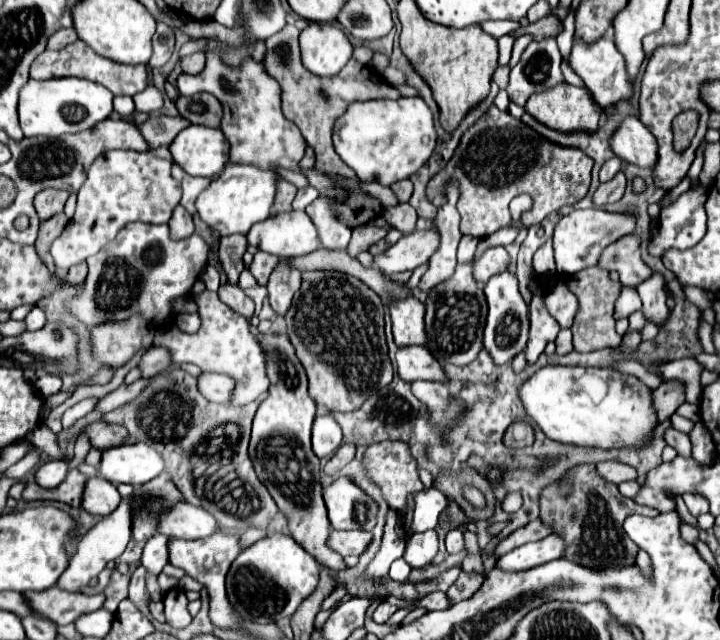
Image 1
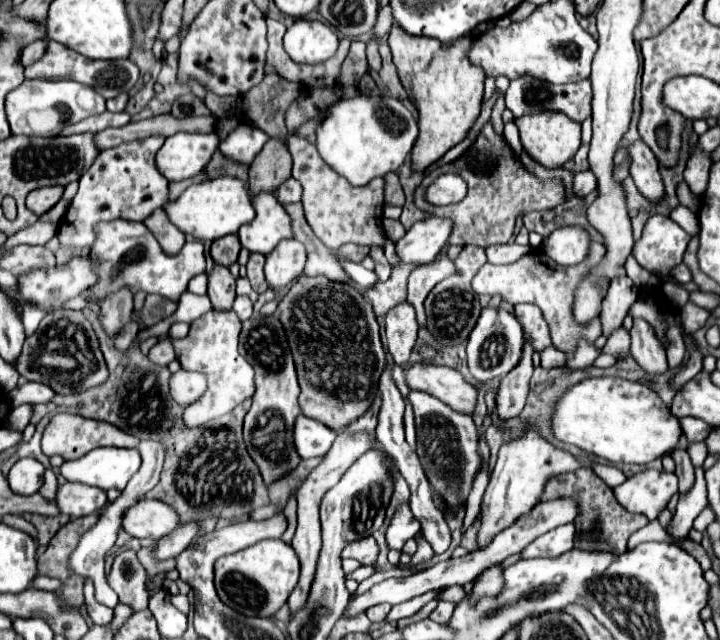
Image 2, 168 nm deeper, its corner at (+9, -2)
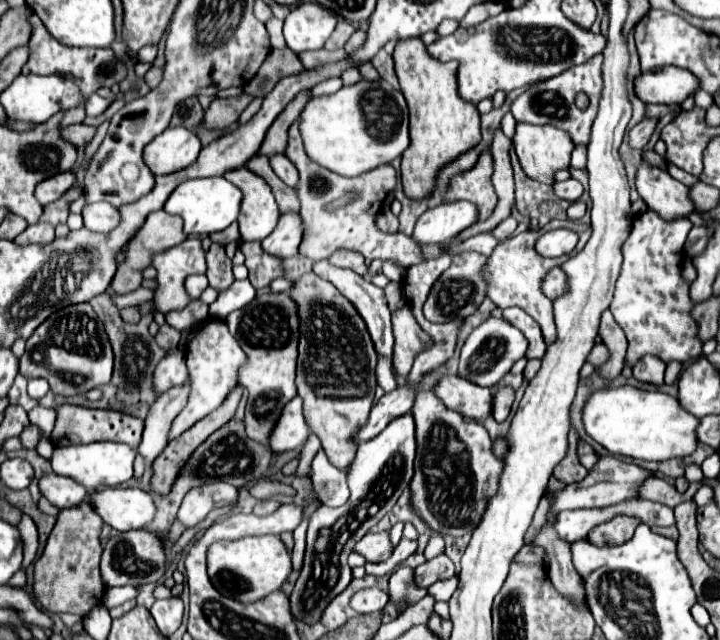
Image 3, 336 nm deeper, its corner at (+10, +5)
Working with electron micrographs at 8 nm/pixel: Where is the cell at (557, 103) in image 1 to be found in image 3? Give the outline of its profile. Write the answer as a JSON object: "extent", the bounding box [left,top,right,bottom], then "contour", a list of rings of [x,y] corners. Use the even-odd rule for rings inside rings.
{"extent":[514,123,574,183],"contour":[[[516,123],[514,133],[514,151],[520,159],[524,173],[542,183],[554,183],[554,173],[566,169],[570,165],[570,153],[574,149],[574,141],[568,131],[558,129],[554,125],[530,125],[530,123]]]}

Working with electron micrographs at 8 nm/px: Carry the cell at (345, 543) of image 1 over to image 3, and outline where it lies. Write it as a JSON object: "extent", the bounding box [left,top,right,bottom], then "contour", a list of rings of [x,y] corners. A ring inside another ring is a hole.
{"extent":[354,533,392,563],"contour":[[[366,533],[356,545],[354,551],[358,555],[362,555],[366,561],[378,563],[378,561],[386,561],[392,553],[392,545],[388,539],[388,533]]]}

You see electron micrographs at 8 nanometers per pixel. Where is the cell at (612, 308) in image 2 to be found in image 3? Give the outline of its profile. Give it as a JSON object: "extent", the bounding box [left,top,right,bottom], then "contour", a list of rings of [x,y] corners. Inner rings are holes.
{"extent":[598,309,628,377],"contour":[[[606,309],[602,313],[598,335],[602,337],[602,341],[610,349],[610,361],[600,367],[600,373],[604,377],[616,377],[622,371],[622,367],[624,367],[624,357],[626,357],[628,341],[626,341],[626,335],[622,333],[622,329],[618,327],[618,323],[614,321],[610,309]]]}

